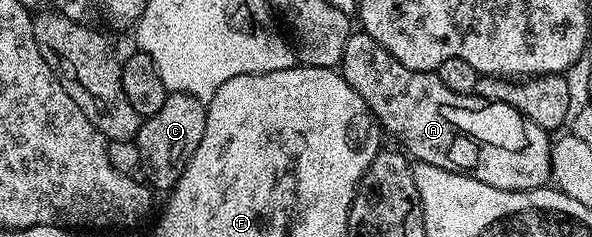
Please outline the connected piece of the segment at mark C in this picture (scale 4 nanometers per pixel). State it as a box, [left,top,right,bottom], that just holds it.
[135,93,206,191]

